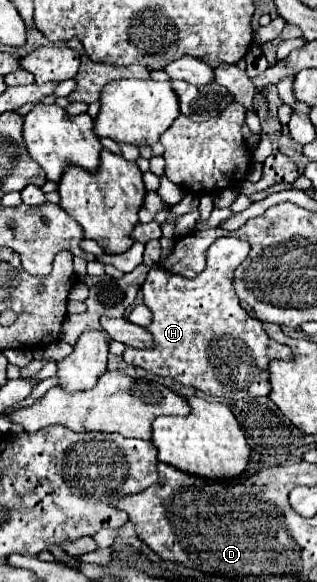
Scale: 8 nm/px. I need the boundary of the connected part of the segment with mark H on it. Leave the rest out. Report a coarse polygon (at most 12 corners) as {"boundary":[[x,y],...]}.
{"boundary":[[221,237],[193,279],[153,267],[149,349],[123,359],[207,395],[267,395],[291,359],[239,305],[247,241]]}

